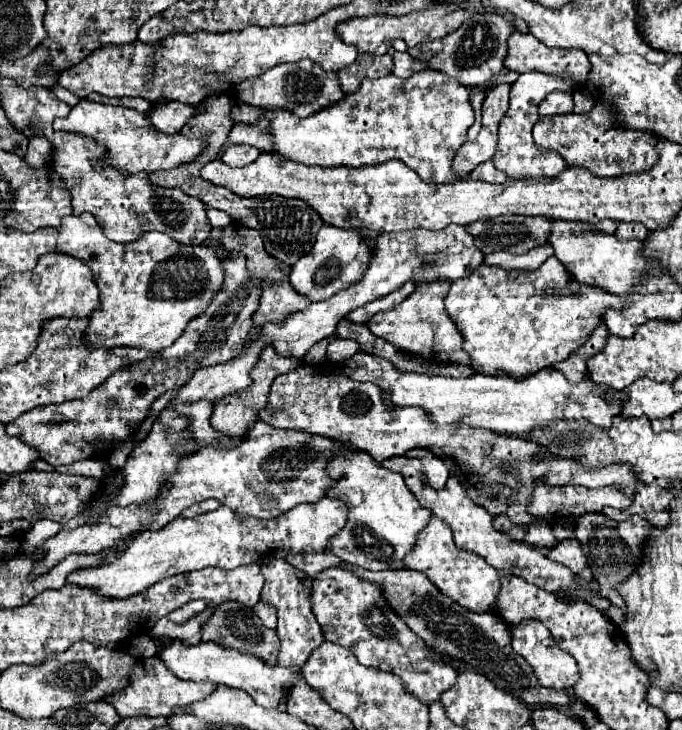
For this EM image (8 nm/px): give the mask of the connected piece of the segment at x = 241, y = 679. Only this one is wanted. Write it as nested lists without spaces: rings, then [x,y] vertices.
[[[174,640],[172,644],[164,646],[158,658],[176,674],[180,680],[194,680],[194,682],[216,682],[224,684],[236,690],[244,690],[250,694],[260,706],[264,708],[276,708],[282,696],[302,678],[300,672],[294,672],[292,668],[282,666],[266,666],[262,660],[258,660],[252,654],[240,654],[236,650],[220,648],[214,642],[200,642],[200,644],[186,644],[180,640]]]

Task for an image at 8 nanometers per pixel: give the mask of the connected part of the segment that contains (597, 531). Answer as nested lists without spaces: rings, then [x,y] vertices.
[[[584,514],[578,518],[574,528],[574,534],[582,544],[582,552],[588,558],[594,580],[600,584],[600,596],[606,596],[613,605],[623,611],[624,616],[626,605],[614,586],[624,578],[628,578],[636,568],[618,568],[618,566],[636,566],[636,562],[642,558],[642,548],[644,548],[642,542],[646,540],[648,530],[652,530],[652,526],[640,516],[632,516],[626,522],[616,522],[604,514]]]

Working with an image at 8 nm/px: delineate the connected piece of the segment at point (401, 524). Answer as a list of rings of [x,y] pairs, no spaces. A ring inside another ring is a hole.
[[[340,448],[340,452],[332,456],[332,462],[326,466],[326,470],[328,470],[328,476],[336,480],[336,484],[326,490],[326,496],[340,498],[348,506],[348,518],[346,518],[344,530],[340,530],[340,534],[336,534],[336,538],[328,540],[328,552],[336,554],[342,562],[348,562],[348,564],[354,564],[360,568],[368,568],[368,570],[404,568],[404,554],[408,550],[412,550],[416,536],[420,534],[422,528],[426,528],[426,524],[432,518],[432,512],[418,504],[418,500],[412,496],[412,492],[408,490],[408,486],[400,474],[378,466],[372,460],[372,456],[366,452]],[[362,512],[372,512],[372,518],[368,518],[364,524],[362,524]]]

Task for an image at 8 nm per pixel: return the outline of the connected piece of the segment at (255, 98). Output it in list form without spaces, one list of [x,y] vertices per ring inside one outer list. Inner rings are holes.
[[[300,60],[300,62],[292,62],[292,64],[274,66],[274,68],[266,70],[258,78],[248,78],[248,80],[240,82],[236,86],[236,96],[242,102],[250,104],[250,106],[270,108],[270,110],[284,108],[284,110],[288,110],[288,112],[304,118],[304,116],[310,116],[312,112],[320,112],[322,108],[326,108],[326,106],[342,100],[344,92],[340,90],[336,72],[326,72],[316,62]]]

